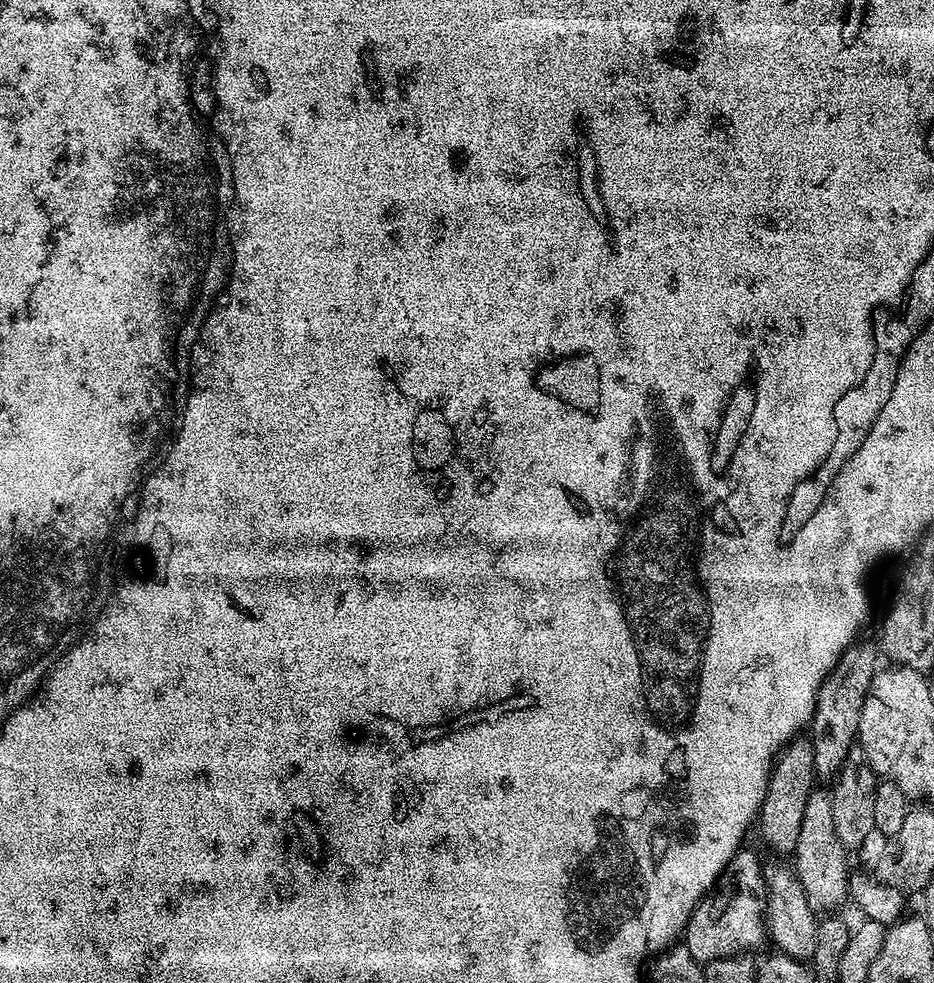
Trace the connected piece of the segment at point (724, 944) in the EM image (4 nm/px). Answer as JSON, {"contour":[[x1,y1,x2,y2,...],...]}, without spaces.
{"contour":[[747,850,736,853,734,859,725,868,724,875,720,877,716,887,700,901,700,905,692,911,692,917,688,920,686,943,690,954,694,954,696,960,707,962,716,960,720,956,744,954,752,950,748,948,756,948,763,940,766,940,765,876,765,869,760,869,760,860,754,853]]}

